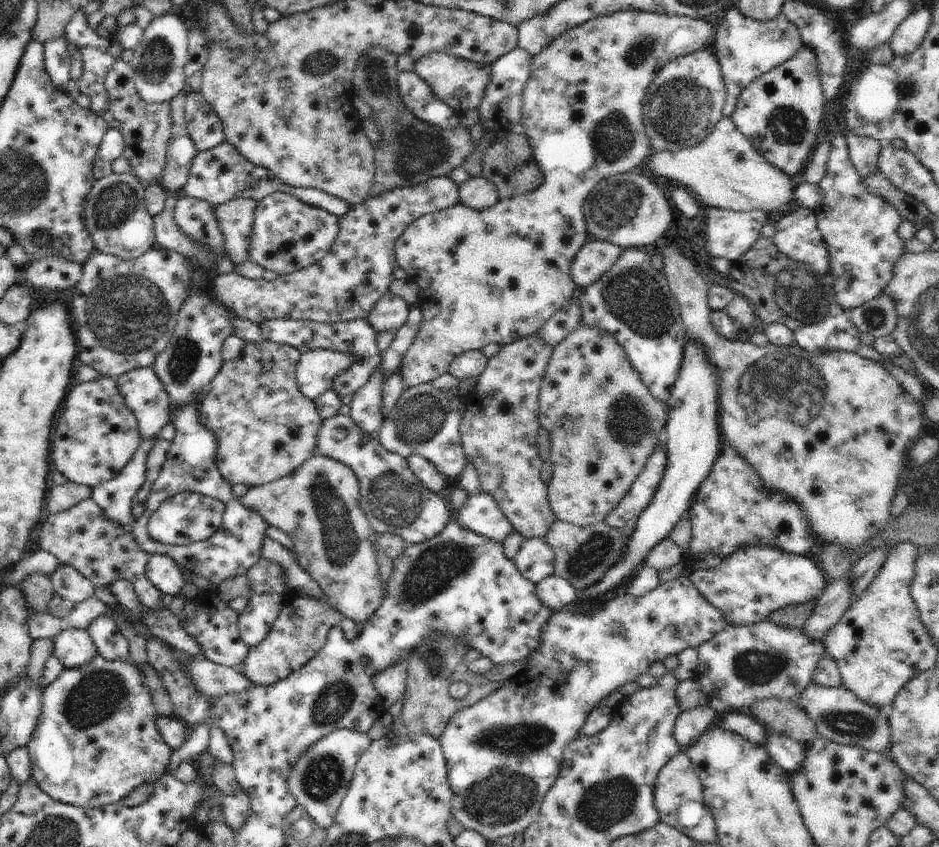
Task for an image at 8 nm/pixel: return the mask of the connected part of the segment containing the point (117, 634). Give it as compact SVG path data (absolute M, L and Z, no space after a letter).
M105 613L96 618L88 626L87 632L97 647L97 652L105 660L130 659L132 661L128 642L116 625L112 613Z

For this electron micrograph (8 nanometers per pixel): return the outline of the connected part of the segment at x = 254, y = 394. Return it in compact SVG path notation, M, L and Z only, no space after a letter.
M264 340L260 343L247 342L241 355L235 360L224 362L218 375L211 381L209 385L211 392L203 398L202 402L200 402L200 406L198 406L198 423L215 435L218 442L216 465L220 475L232 486L242 484L248 487L256 487L277 479L285 478L287 475L295 472L300 466L303 466L312 456L315 456L316 442L319 431L321 430L322 419L316 409L315 402L311 402L299 392L295 369L300 358L301 353L289 345L280 345L268 340Z

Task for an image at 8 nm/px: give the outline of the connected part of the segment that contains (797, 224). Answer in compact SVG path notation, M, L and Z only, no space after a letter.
M796 206L794 211L786 213L783 218L774 218L773 222L776 227L773 240L778 251L796 263L813 267L819 276L828 277L832 281L829 264L831 259L826 242L818 229L815 210L806 208L806 206Z

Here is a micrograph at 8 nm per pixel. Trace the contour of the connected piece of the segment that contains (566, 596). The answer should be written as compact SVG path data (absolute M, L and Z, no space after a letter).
M552 574L535 584L535 592L539 602L548 606L553 612L561 610L576 601L578 591L564 578Z

